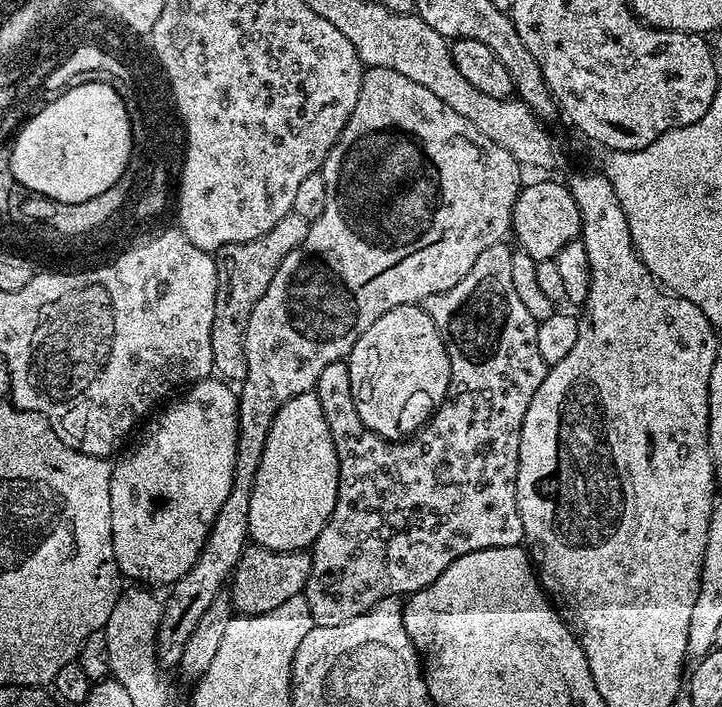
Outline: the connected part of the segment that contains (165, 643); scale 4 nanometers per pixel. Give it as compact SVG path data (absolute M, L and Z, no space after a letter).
M368 68L365 71L358 102L354 102L354 114L350 114L338 142L332 147L326 158L322 171L326 178L326 207L322 210L322 214L318 214L316 220L309 223L308 233L302 246L290 250L290 254L286 254L286 258L282 258L282 266L278 266L274 278L270 278L270 286L266 290L266 294L262 294L262 298L258 298L258 302L254 306L254 310L250 310L250 318L246 322L244 361L248 369L246 378L239 385L236 401L238 442L236 443L234 482L230 486L230 494L226 494L226 502L222 502L222 510L218 510L214 522L210 526L208 537L194 566L190 566L190 570L186 570L186 574L182 574L182 578L174 581L167 589L168 597L166 595L163 597L156 635L156 661L164 670L175 669L179 665L182 653L186 650L186 641L190 639L194 626L198 626L198 621L206 611L206 606L210 606L210 602L214 602L214 598L221 595L223 588L220 587L223 584L225 587L229 583L232 572L238 566L244 549L249 543L250 494L254 490L258 462L262 462L262 450L266 450L266 434L270 434L274 414L278 414L280 407L290 398L298 398L298 394L313 391L322 370L326 370L326 366L330 366L330 362L338 362L347 358L352 352L354 342L358 342L358 338L362 334L366 334L366 330L370 330L370 326L374 326L374 322L378 322L378 318L382 318L382 314L386 314L398 306L420 304L426 298L430 298L430 294L442 294L446 290L450 290L450 286L458 286L458 282L462 282L462 278L466 278L466 274L470 274L470 266L474 266L474 262L478 262L478 254L482 254L482 250L487 250L489 246L501 243L505 239L504 235L506 237L509 235L514 202L522 187L522 179L520 180L522 166L509 152L502 150L502 146L498 146L498 142L490 142L490 138L486 138L486 134L482 134L482 130L478 130L478 126L474 126L474 122L466 122L466 118L462 118L462 114L450 110L450 106L446 106L446 102L442 102L442 98L430 94L430 90L426 90L426 86L418 86L418 82L410 82L410 78L406 78L406 74L398 74L394 70L385 68Z

